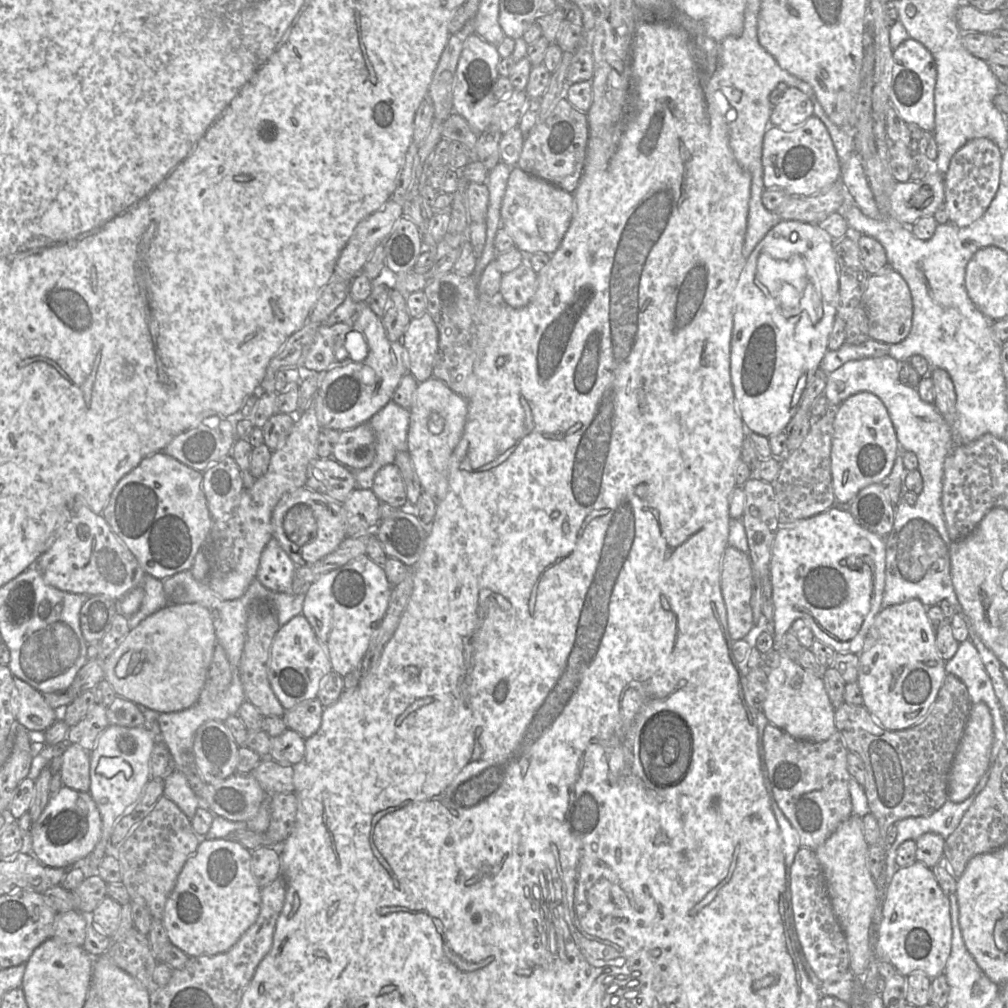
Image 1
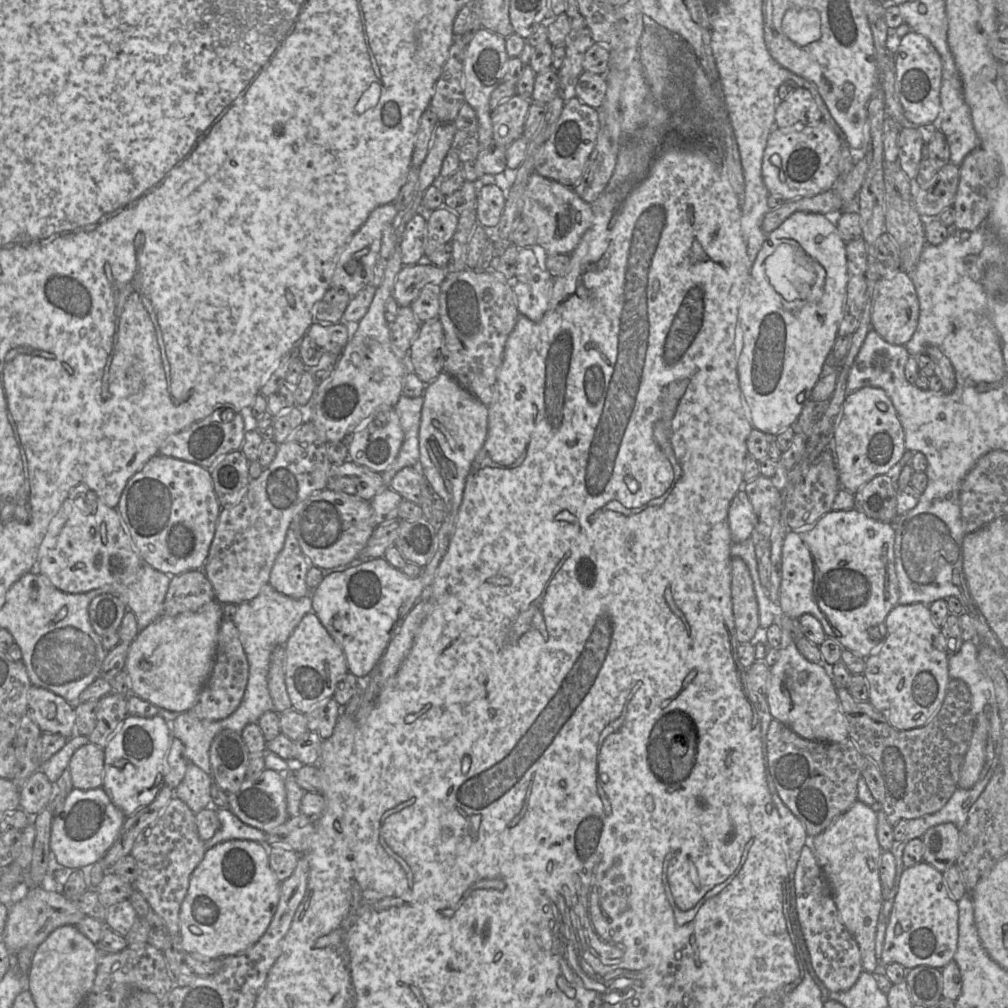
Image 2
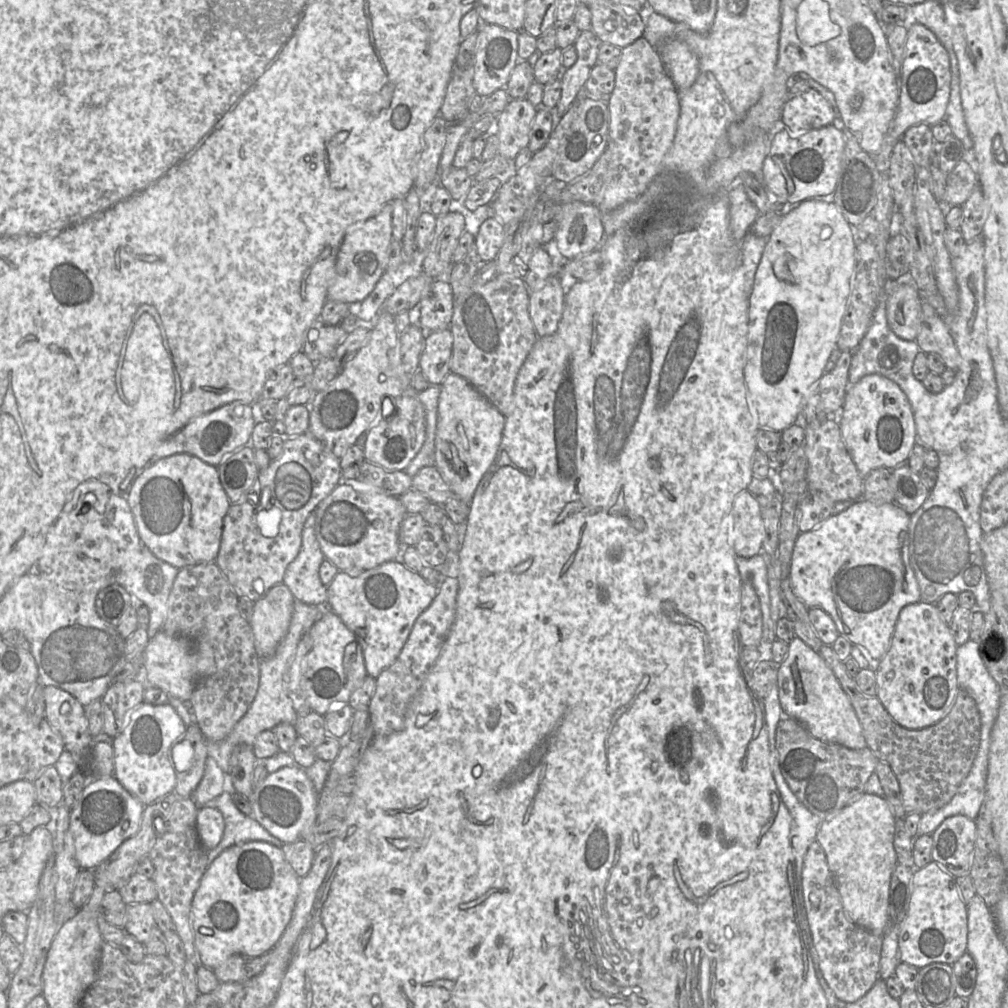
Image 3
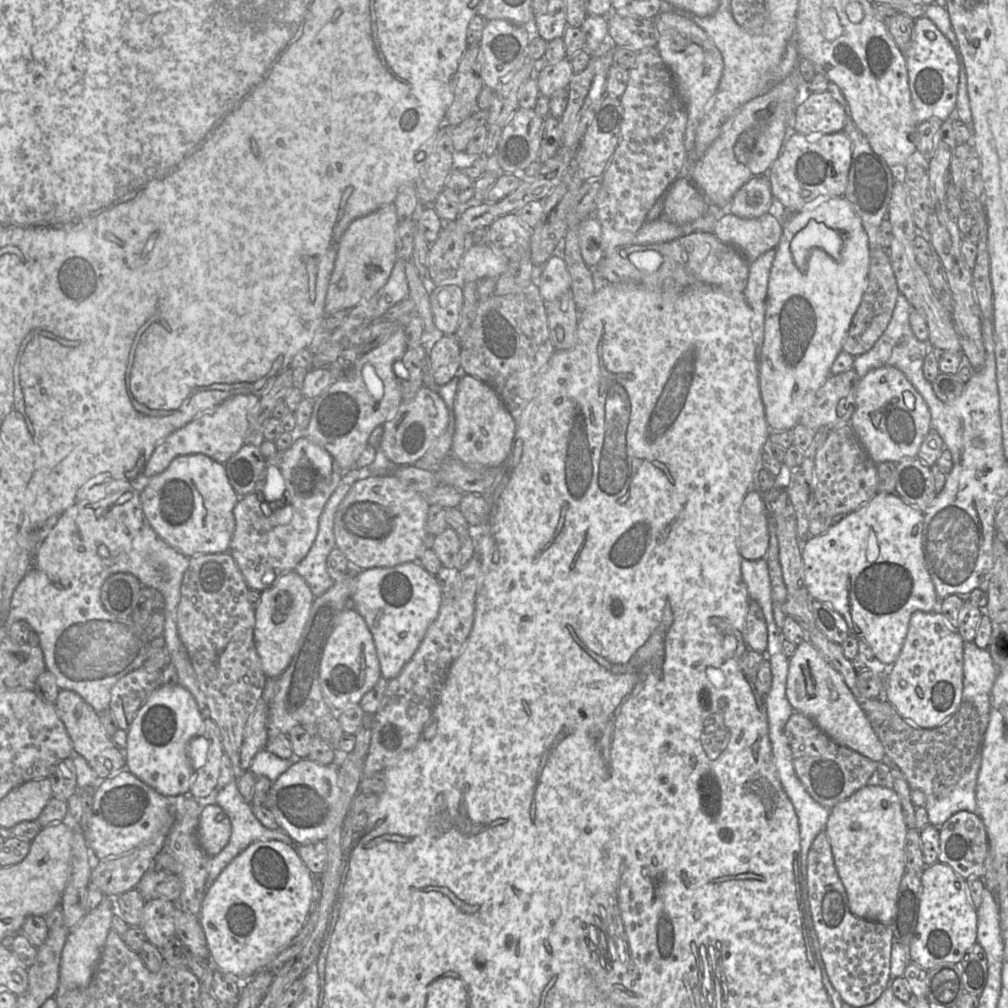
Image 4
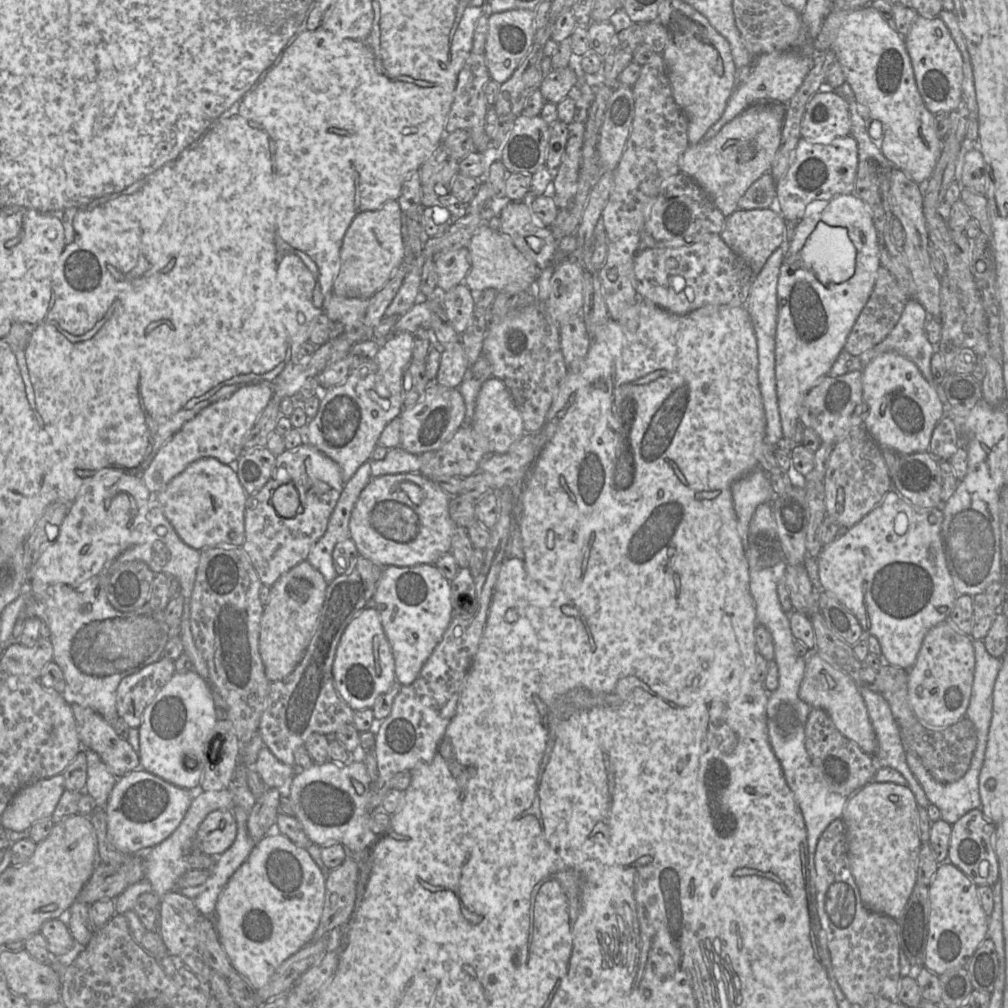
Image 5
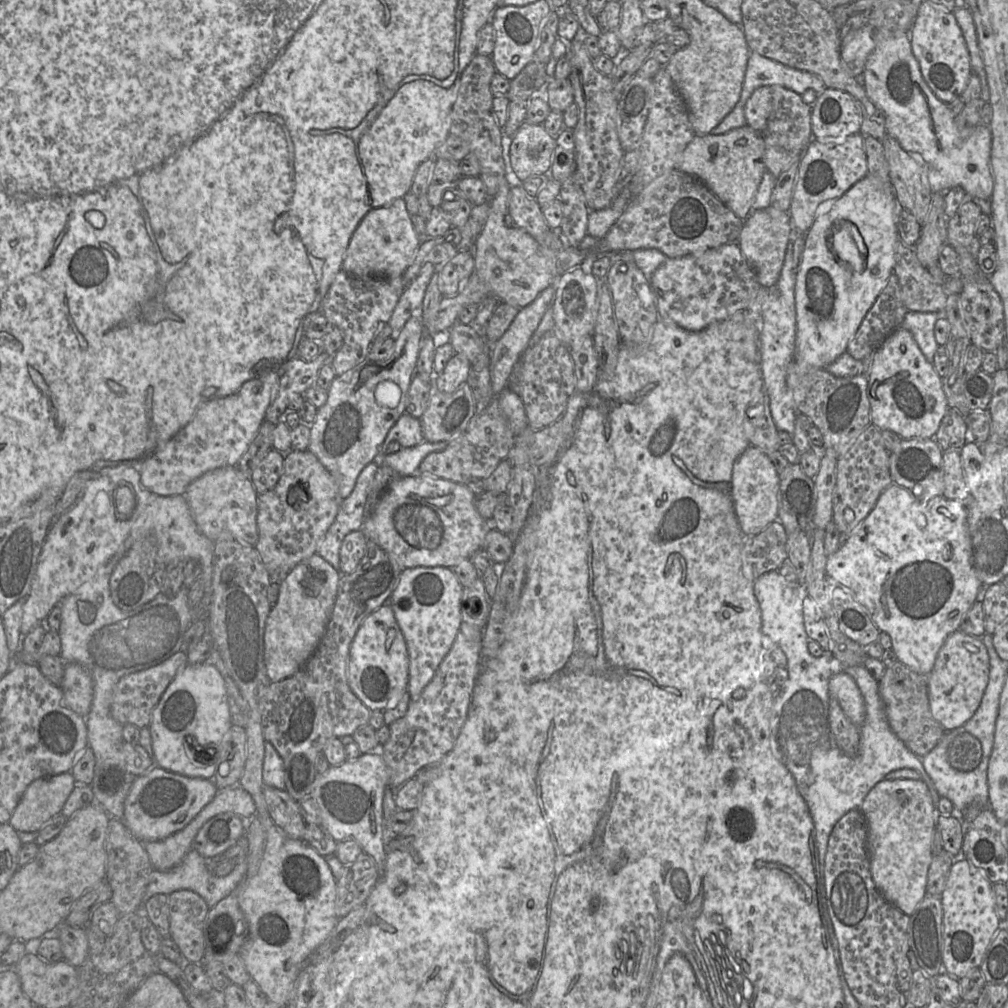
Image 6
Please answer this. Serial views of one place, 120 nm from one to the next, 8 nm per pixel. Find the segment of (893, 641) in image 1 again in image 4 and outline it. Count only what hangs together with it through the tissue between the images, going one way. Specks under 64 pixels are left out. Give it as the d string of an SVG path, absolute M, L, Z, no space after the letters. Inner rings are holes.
M939 612L911 615L900 652L885 682L883 696L913 726L931 729L951 717L963 702L964 641Z

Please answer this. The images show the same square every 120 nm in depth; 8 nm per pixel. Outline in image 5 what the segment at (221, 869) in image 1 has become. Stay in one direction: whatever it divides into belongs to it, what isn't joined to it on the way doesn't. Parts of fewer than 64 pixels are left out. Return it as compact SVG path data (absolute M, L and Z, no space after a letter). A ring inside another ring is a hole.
M278 833L264 836L232 875L215 907L214 926L232 966L258 990L291 955L310 942L323 911L326 875L309 852Z

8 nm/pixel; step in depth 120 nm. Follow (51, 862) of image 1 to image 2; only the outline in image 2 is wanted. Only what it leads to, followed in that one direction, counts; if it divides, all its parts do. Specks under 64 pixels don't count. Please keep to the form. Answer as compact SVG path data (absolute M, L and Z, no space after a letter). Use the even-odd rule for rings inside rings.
M103 787L81 790L73 788L65 797L61 814L51 825L50 849L61 866L81 869L103 859L118 837L126 816L110 800Z

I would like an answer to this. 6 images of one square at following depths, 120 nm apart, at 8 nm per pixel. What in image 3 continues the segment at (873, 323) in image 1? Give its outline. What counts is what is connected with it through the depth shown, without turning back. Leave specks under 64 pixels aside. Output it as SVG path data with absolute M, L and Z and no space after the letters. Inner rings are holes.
M909 273L885 283L885 314L891 331L900 339L915 341L920 331L920 295Z

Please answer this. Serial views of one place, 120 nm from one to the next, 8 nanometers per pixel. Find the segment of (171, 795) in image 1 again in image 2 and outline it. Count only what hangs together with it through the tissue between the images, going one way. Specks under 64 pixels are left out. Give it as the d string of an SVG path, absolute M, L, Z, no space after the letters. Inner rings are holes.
M189 763L183 780L173 790L173 794L196 814L212 802L210 788L213 783L213 779L209 773Z

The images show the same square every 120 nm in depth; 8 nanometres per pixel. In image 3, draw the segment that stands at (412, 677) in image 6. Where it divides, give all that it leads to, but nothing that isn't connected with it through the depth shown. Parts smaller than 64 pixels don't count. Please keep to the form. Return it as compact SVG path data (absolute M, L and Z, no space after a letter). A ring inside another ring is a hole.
M395 559L365 570L356 576L339 571L327 586L327 606L356 635L362 648L366 673L376 679L395 662L416 619L431 604L437 592L438 588L428 583L417 572L406 567L401 559Z

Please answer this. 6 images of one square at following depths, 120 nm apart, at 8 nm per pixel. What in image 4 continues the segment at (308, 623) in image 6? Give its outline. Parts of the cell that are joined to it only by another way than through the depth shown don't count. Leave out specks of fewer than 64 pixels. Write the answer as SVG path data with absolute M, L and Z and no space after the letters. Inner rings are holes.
M294 570L261 593L260 603L255 610L254 643L262 670L268 679L279 677L291 663L314 599L307 583Z

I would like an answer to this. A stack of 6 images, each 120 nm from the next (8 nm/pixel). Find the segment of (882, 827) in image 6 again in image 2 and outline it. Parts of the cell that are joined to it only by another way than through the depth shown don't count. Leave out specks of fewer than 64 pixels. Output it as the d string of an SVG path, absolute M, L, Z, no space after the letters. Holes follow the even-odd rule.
M856 801L837 816L810 845L830 886L844 926L856 940L864 971L872 973L878 960L875 957L877 923L884 897L880 880L880 860L883 852L877 839L877 814L871 807Z

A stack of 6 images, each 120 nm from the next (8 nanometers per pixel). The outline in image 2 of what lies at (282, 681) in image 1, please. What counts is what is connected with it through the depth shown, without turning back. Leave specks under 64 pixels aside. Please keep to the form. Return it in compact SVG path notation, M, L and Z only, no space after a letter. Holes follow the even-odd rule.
M306 614L288 638L285 649L285 682L292 708L308 713L316 704L333 699L338 680L348 671L346 657L318 617Z

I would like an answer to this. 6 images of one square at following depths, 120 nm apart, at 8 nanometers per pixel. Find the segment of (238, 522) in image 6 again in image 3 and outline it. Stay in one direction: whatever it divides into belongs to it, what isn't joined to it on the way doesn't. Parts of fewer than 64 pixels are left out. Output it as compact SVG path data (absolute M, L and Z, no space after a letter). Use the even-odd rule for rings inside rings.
M176 453L149 465L136 478L127 502L142 543L160 560L178 568L215 562L229 500L216 466L189 453Z

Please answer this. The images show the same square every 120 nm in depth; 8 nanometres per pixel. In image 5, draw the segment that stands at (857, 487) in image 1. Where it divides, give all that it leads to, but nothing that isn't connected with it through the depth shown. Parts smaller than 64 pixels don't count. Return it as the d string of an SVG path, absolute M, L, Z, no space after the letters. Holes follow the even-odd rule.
M896 352L878 355L862 369L862 389L868 407L863 426L881 448L891 448L900 454L928 451L933 430L945 416L944 405L937 390L911 360Z

